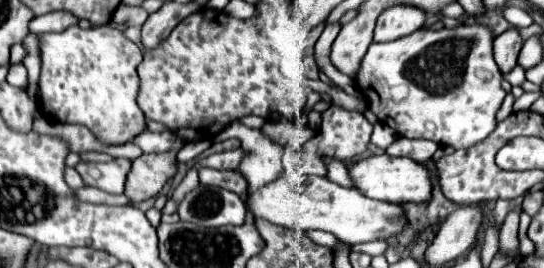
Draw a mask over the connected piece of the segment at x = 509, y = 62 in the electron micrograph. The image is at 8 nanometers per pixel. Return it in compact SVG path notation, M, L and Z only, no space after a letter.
M507 30L495 38L495 62L503 74L511 72L517 66L517 56L523 46L523 40L517 30Z

